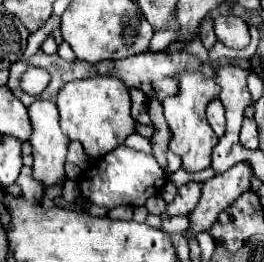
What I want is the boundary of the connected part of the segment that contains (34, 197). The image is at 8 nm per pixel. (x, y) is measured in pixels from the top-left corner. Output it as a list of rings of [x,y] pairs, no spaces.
[[[24,166],[22,172],[20,172],[20,176],[18,176],[18,180],[16,180],[16,184],[20,186],[24,200],[34,202],[34,204],[40,204],[40,200],[42,200],[42,196],[44,196],[44,184],[38,182],[38,180],[34,180],[32,168]]]

